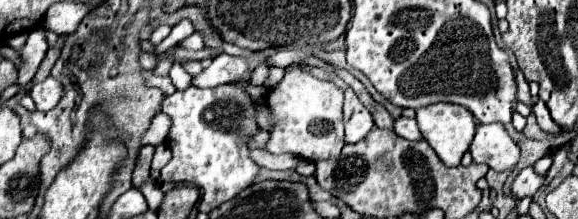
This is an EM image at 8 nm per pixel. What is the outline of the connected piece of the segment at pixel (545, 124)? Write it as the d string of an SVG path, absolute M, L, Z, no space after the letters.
M536 100L536 104L534 104L534 116L538 120L538 126L544 132L552 132L552 134L560 132L560 126L554 124L554 120L550 118L550 112L548 112L548 108L546 108L546 104L542 100Z

